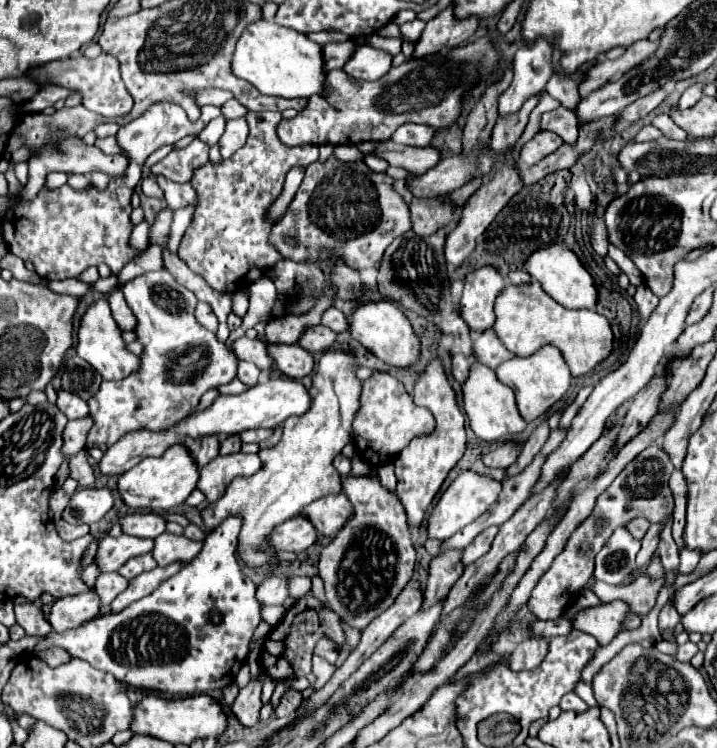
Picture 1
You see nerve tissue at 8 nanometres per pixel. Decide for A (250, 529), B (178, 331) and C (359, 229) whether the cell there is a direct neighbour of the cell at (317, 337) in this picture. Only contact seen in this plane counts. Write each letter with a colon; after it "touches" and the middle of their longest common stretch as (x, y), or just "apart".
A: touches (327, 347)
B: apart
C: apart

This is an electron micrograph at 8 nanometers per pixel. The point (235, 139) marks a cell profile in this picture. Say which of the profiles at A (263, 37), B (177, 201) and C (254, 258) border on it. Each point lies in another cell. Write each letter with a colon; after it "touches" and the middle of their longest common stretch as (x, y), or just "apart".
A: apart
B: apart
C: touches (245, 141)

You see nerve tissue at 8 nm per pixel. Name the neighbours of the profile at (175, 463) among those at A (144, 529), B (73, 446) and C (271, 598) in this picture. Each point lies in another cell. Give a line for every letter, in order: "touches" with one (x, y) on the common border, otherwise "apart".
A: touches (146, 511)
B: apart
C: apart

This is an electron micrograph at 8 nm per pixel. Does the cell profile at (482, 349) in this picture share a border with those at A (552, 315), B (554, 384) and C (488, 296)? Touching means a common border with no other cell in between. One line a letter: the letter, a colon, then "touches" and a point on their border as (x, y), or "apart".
A: touches (502, 342)
B: touches (504, 362)
C: touches (484, 330)

